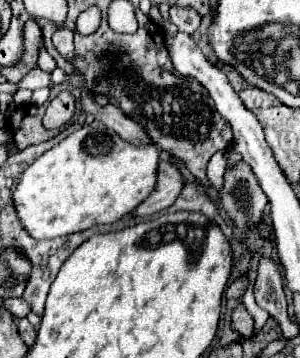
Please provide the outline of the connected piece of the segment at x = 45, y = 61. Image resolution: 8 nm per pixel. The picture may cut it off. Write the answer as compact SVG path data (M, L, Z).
M40 40L38 66L42 66L42 70L46 70L46 72L52 72L52 70L56 68L56 62L54 62L54 58L52 58L52 56L48 54L48 50L46 50L46 44L44 44L44 40Z

